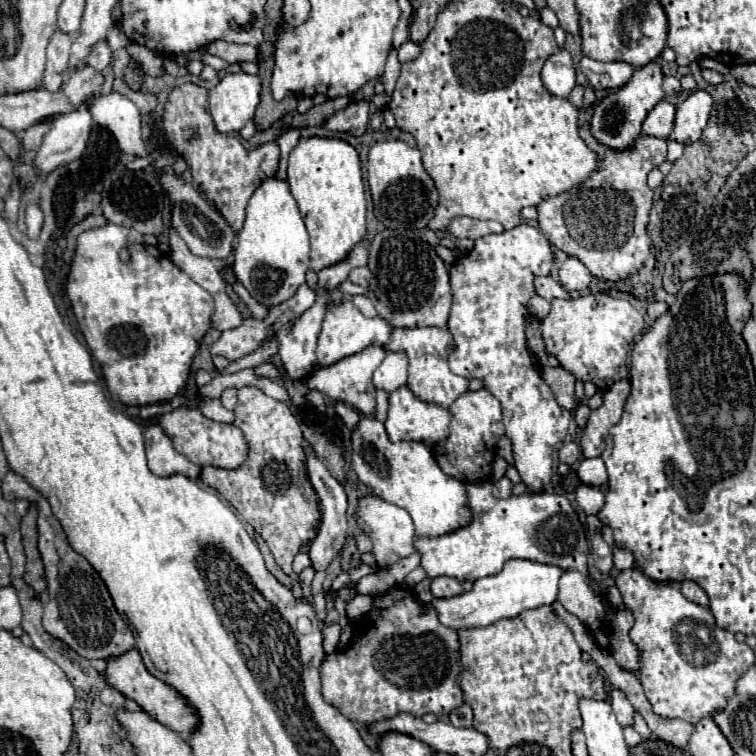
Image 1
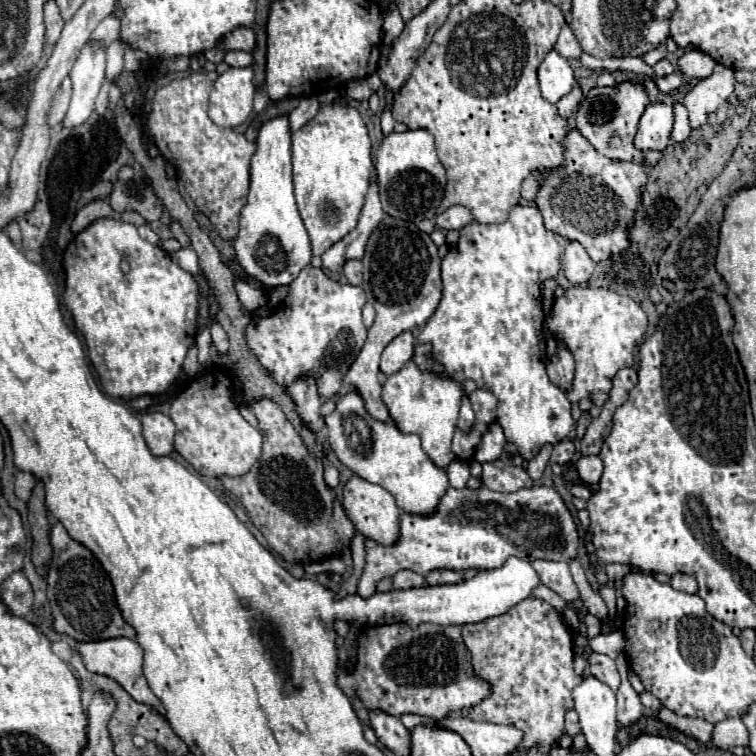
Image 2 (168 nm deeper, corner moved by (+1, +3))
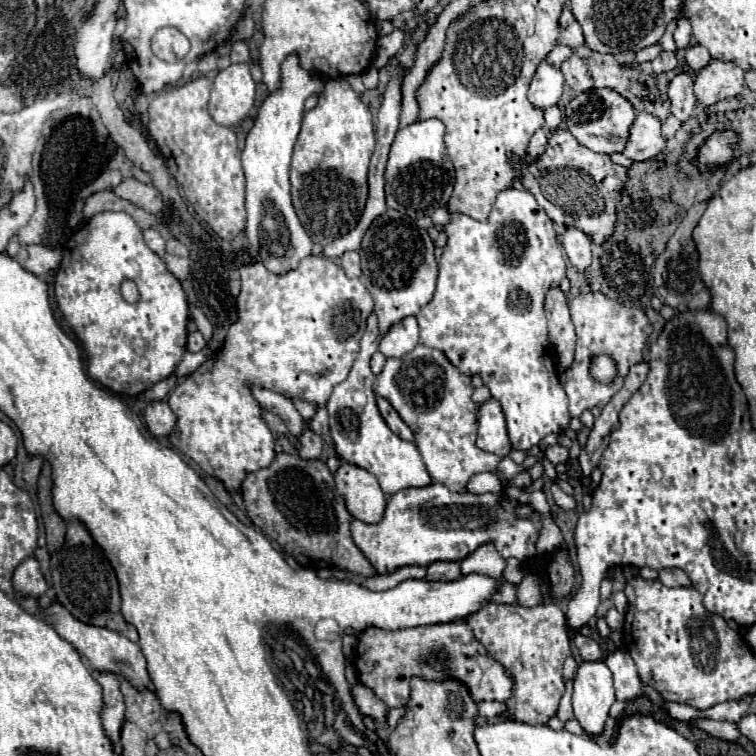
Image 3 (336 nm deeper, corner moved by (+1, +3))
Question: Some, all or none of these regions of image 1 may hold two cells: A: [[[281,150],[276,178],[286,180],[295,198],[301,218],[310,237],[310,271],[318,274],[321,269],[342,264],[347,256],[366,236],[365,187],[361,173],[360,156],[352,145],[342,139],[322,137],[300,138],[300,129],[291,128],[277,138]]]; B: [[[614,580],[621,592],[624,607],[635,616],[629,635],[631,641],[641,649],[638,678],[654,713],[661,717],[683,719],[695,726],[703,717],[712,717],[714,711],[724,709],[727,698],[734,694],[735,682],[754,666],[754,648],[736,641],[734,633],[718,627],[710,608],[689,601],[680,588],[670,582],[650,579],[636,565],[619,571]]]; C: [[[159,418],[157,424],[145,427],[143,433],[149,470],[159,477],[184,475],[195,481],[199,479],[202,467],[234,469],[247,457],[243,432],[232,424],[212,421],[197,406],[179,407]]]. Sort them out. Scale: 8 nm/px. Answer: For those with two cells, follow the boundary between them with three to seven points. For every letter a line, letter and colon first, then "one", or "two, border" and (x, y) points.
A: two, border (300, 138), (287, 155), (286, 179)
B: one
C: two, border (157, 424), (178, 452), (201, 467)

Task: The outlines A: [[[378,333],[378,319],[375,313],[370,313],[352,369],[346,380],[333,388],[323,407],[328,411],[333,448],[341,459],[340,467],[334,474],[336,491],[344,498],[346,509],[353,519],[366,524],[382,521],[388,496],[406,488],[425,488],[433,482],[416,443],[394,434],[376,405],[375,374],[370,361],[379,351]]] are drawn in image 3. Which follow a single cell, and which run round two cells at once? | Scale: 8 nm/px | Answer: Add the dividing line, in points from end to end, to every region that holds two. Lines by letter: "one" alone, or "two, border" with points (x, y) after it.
A: two, border (341, 461), (347, 461), (369, 471), (387, 496)

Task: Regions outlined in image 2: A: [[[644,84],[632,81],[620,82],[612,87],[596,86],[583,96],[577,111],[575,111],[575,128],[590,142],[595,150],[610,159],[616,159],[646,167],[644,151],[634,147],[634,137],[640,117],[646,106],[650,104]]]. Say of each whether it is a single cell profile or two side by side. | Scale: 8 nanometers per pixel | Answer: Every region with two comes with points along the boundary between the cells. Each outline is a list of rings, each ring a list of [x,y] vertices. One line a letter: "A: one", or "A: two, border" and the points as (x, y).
A: one

